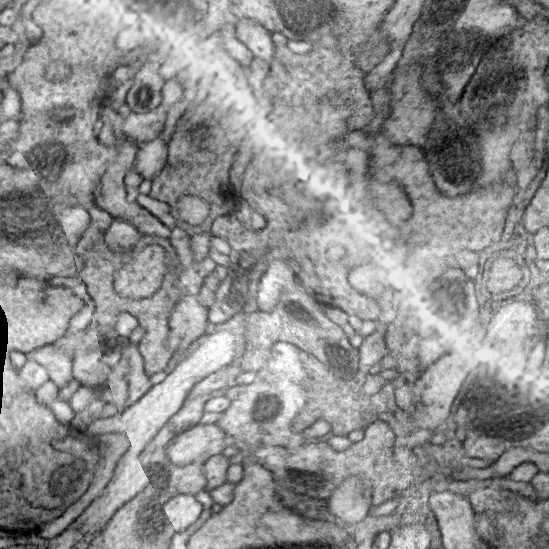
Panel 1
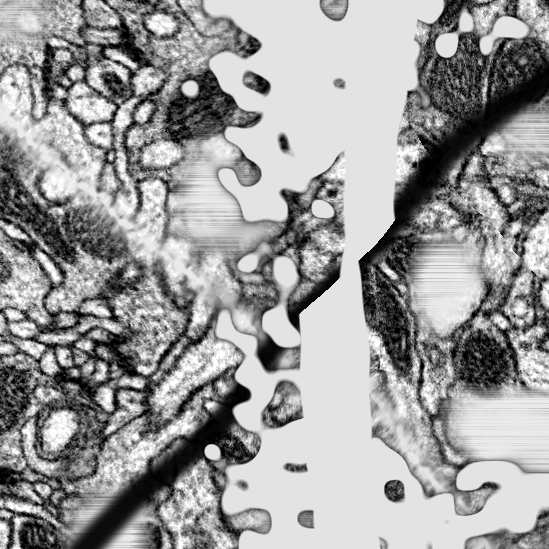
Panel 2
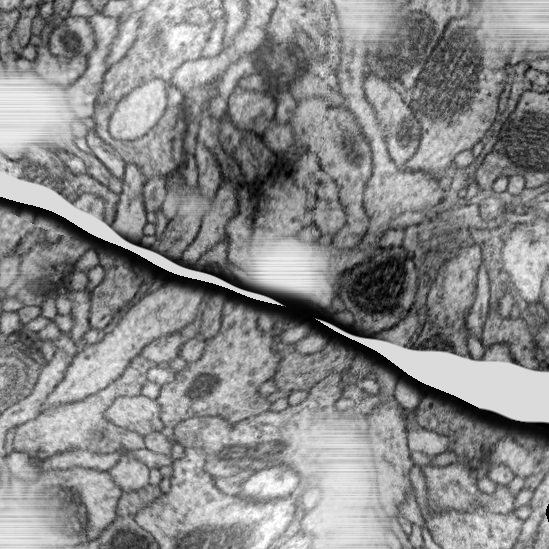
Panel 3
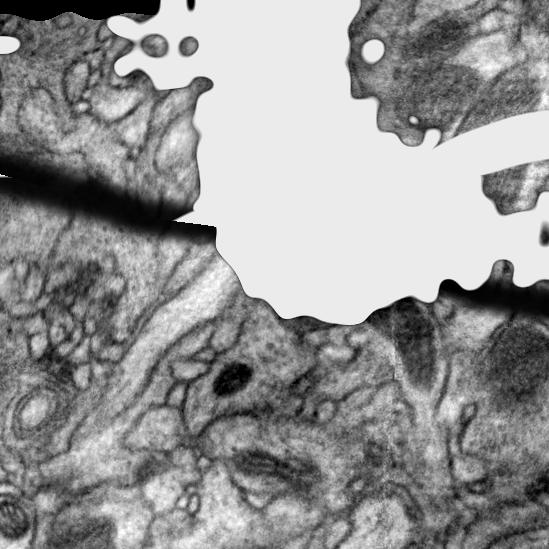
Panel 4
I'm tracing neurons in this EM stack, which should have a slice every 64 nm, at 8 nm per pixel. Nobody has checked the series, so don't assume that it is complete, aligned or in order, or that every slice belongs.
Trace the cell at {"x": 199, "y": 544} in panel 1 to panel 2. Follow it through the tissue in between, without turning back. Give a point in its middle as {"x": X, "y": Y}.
{"x": 195, "y": 517}

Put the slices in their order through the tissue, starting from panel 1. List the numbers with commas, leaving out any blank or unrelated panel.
1, 3, 4, 2

